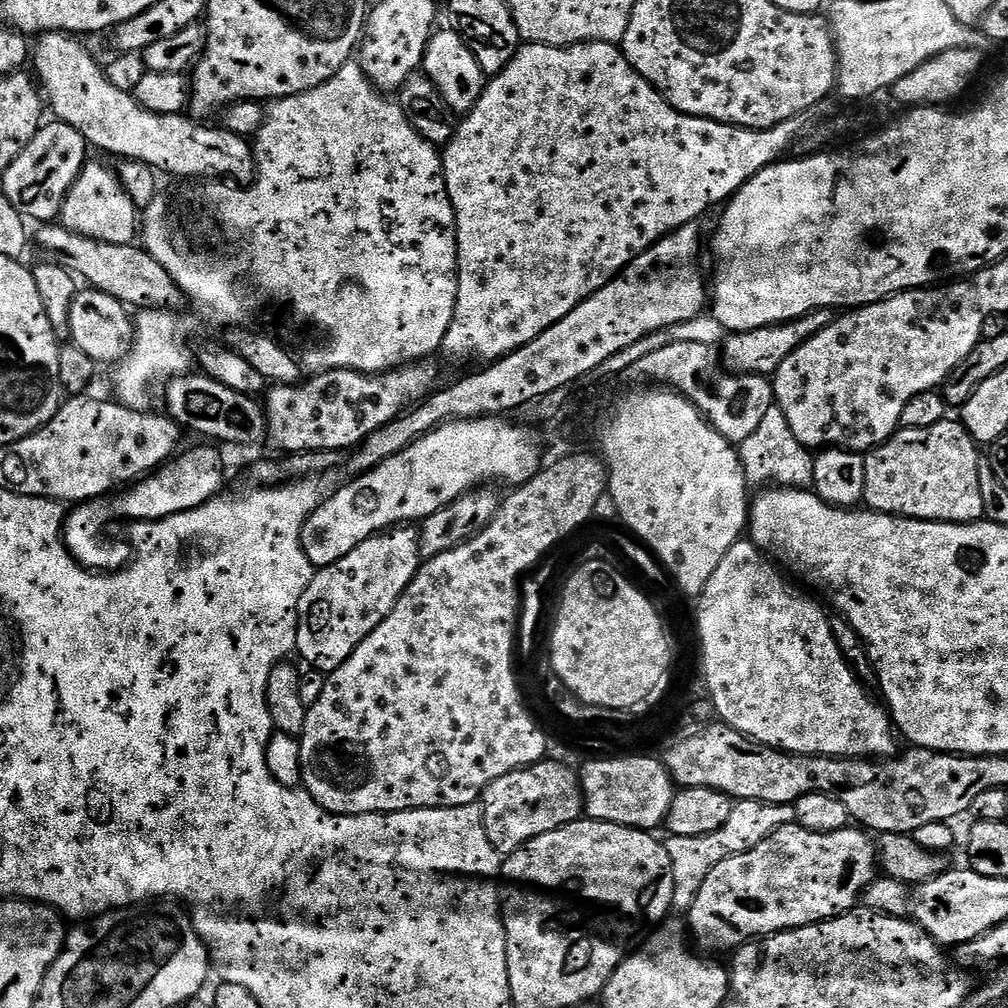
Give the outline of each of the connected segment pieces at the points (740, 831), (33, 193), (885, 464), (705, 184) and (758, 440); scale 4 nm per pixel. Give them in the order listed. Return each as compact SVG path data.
M738 800L732 807L730 819L714 834L698 834L698 838L682 838L669 835L663 841L666 854L670 854L670 866L674 866L674 898L673 909L687 910L694 906L694 898L698 898L698 890L702 890L702 882L706 882L706 874L718 866L718 862L726 862L734 854L742 854L746 850L754 850L758 842L766 842L770 834L779 828L796 823L796 809L790 804L767 804L757 800Z
M51 123L41 126L31 142L20 151L18 158L14 158L11 166L2 173L2 191L6 198L10 198L20 215L29 221L55 221L60 215L65 198L80 176L80 171L90 160L90 146L82 138L82 134L74 130L74 126Z
M946 418L925 428L900 428L884 444L871 449L864 456L865 492L863 503L871 511L885 512L891 516L909 516L912 520L938 520L942 524L975 524L984 519L980 466L982 452L963 423L956 418Z
M593 42L593 44L571 44L569 48L555 48L554 46L546 46L545 44L529 44L525 43L516 51L514 58L507 66L501 70L497 76L491 77L485 83L484 93L478 98L478 102L469 110L468 113L457 123L456 133L453 134L451 142L443 145L442 159L444 161L444 181L446 182L446 190L448 197L452 203L452 209L456 215L456 305L454 306L454 318L448 327L448 333L442 345L443 355L457 356L460 360L484 360L480 362L491 362L493 360L501 360L504 356L509 356L511 352L517 352L522 346L526 346L534 338L538 338L538 334L542 334L550 326L554 326L562 318L566 318L566 314L570 314L570 310L574 310L574 306L578 306L586 298L593 296L598 290L602 290L602 286L606 286L606 282L610 282L623 270L631 260L638 254L645 252L648 247L655 244L661 236L667 236L670 232L675 232L677 228L681 228L684 224L690 224L699 221L700 215L707 210L711 204L717 206L723 205L725 202L732 199L732 196L740 190L742 185L748 183L750 178L754 178L762 169L768 168L769 165L781 161L784 153L791 145L797 143L797 140L806 130L803 117L788 119L786 122L779 123L778 126L772 128L743 128L742 126L734 126L733 124L723 124L717 120L707 120L701 116L691 116L690 114L682 114L678 110L674 110L674 106L670 106L670 102L666 102L666 98L662 98L662 94L658 94L658 90L646 78L642 78L642 74L638 74L638 70L634 70L634 66L630 66L630 62L624 57L623 51L615 44L603 44L602 42Z
M778 406L766 410L762 423L746 442L738 445L738 451L749 485L808 488L812 484L816 460L813 449L805 448L798 438L794 438L794 430L790 430L790 422L786 422L786 414L782 414Z

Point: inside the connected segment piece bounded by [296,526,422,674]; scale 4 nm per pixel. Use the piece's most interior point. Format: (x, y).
(350, 597)

